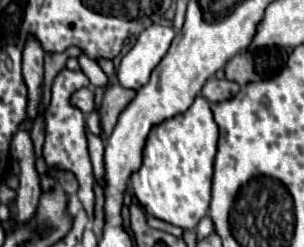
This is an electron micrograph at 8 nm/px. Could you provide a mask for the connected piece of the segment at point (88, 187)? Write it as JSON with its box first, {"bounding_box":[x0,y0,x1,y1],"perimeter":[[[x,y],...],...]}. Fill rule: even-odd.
{"bounding_box":[43,69,95,218],"perimeter":[[[63,69],[51,85],[51,103],[49,107],[43,111],[43,119],[45,119],[45,145],[43,145],[43,159],[47,163],[49,169],[59,169],[59,171],[71,171],[79,184],[79,192],[77,196],[82,203],[84,210],[89,218],[94,217],[95,209],[95,175],[93,175],[93,167],[91,167],[91,159],[89,159],[89,149],[87,149],[87,123],[85,117],[79,109],[73,109],[73,105],[69,105],[69,97],[81,89],[81,87],[89,87],[89,81],[85,77],[85,73],[79,71],[69,71]]]}

